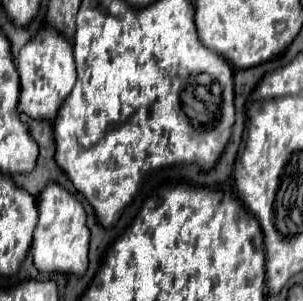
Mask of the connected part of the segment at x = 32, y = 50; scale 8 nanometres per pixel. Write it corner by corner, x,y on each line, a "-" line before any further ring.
43,27
39,35
35,35
27,45
21,47
17,69
21,79
19,109
31,119
53,121
61,103
67,99
75,85
75,61
71,43
63,39
63,35
59,35
53,27

